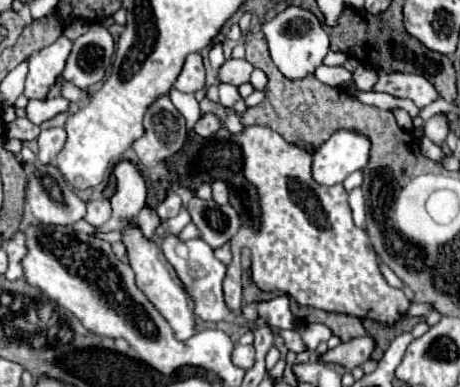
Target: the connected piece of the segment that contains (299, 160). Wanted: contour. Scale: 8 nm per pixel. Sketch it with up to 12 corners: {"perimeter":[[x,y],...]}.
{"perimeter":[[265,127],[233,137],[259,191],[253,283],[303,307],[401,321],[343,185]]}

